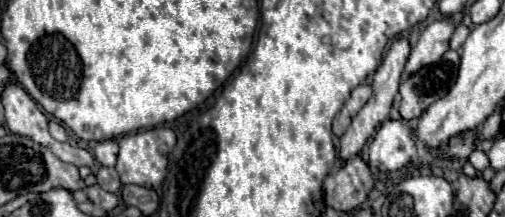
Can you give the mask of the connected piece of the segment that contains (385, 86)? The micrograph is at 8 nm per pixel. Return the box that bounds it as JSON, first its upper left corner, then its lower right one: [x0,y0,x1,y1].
[340,38,410,162]

